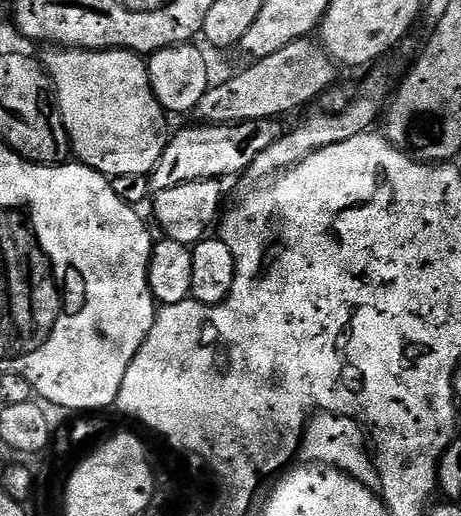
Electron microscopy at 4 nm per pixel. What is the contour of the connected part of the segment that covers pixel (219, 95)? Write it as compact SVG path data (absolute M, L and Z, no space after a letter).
M309 37L291 41L291 45L283 45L279 53L271 53L271 57L263 57L248 65L250 67L246 71L241 71L222 83L214 82L210 86L209 92L197 106L195 115L196 118L199 117L198 120L206 123L243 123L247 119L277 119L288 111L297 111L300 107L307 106L312 99L320 100L325 92L334 86L333 78L337 71L339 72L338 64L330 59L320 42Z

